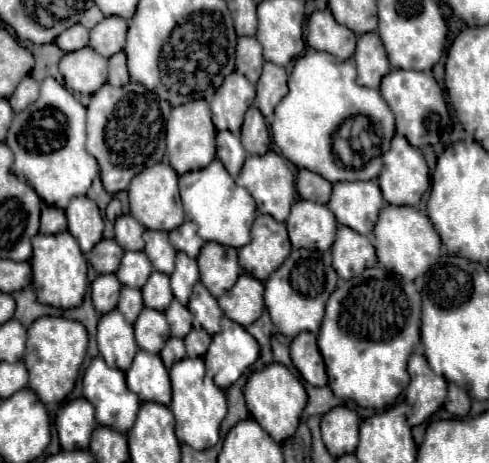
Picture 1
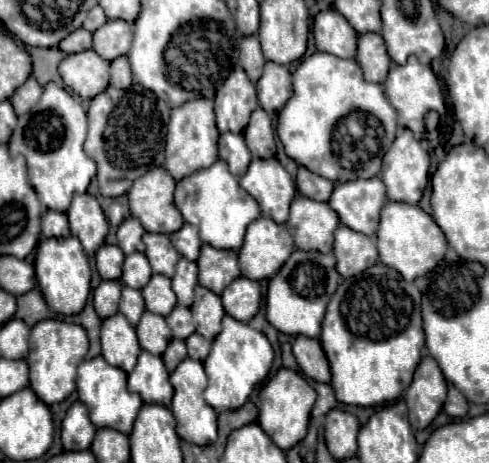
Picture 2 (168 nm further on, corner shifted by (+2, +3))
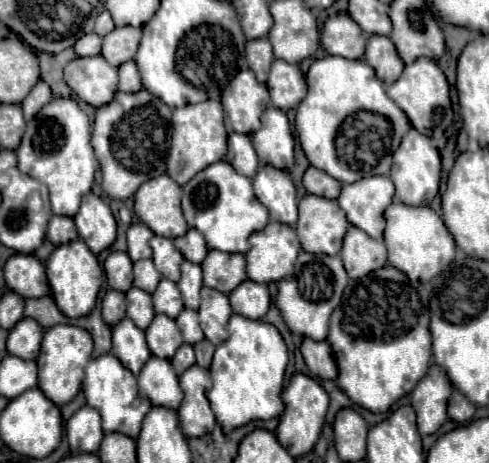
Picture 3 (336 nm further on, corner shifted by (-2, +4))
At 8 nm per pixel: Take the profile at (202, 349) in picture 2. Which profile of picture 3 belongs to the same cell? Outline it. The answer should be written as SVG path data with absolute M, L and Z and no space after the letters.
M202 339L200 343L196 343L196 345L194 345L194 351L196 351L196 363L198 363L200 367L208 369L210 363L212 363L214 349L216 349L216 347L214 347L208 339Z

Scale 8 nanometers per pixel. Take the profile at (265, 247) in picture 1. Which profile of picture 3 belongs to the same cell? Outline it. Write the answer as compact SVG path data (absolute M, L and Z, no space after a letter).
M268 223L262 231L250 237L250 251L246 257L246 273L252 281L270 283L280 281L294 269L300 253L300 241L290 225Z

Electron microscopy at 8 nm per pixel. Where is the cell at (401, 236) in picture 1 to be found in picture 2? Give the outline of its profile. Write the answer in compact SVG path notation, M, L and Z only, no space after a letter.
M386 202L380 214L380 226L378 226L378 254L380 262L398 270L406 282L412 282L418 276L428 274L446 252L446 238L438 224L432 220L430 214L426 214L420 206L404 204L404 202Z

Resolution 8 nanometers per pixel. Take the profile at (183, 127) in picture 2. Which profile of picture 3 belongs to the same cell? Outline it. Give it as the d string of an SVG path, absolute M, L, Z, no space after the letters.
M204 101L196 105L184 105L172 113L172 145L168 157L168 175L178 183L186 185L196 173L220 161L226 155L226 127L224 111L220 101Z

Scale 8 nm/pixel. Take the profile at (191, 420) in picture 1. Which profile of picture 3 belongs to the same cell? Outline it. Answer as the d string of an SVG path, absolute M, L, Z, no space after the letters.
M192 365L180 375L180 385L184 391L184 401L178 409L182 433L186 437L202 437L210 433L216 425L216 417L206 397L208 387L212 385L208 369Z

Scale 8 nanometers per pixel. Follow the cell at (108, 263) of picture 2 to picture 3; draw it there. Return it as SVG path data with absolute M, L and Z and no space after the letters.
M112 251L104 263L104 271L110 289L118 289L120 293L126 293L132 287L134 273L132 273L132 261L128 253Z

